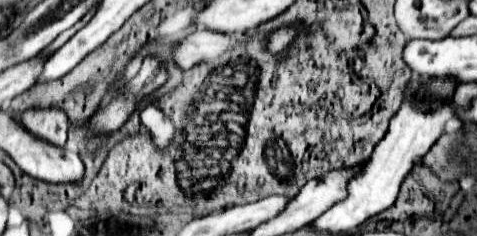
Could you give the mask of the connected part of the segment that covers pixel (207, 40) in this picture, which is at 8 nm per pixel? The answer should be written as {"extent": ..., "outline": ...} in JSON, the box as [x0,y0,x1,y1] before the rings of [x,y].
{"extent":[170,30,236,70],"outline":[[[196,30],[178,44],[174,44],[170,48],[170,54],[172,54],[172,62],[178,64],[178,68],[190,70],[194,64],[216,58],[218,54],[224,54],[232,46],[236,46],[236,38],[228,34]]]}

